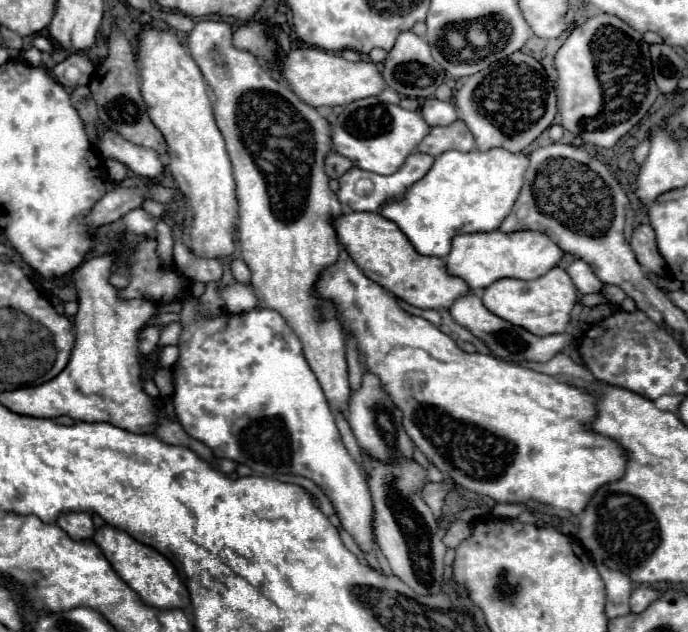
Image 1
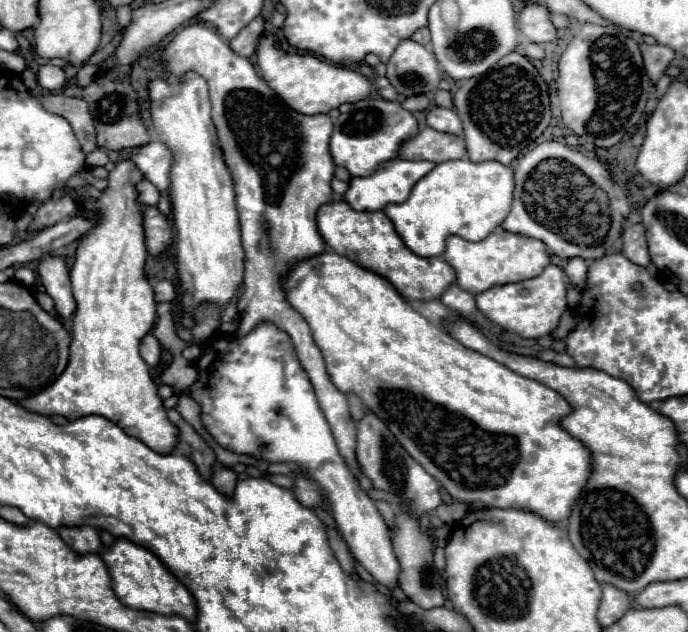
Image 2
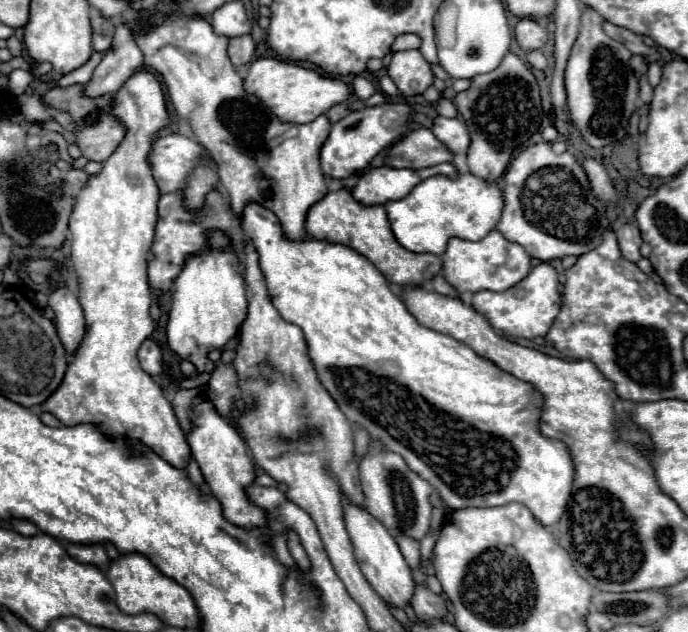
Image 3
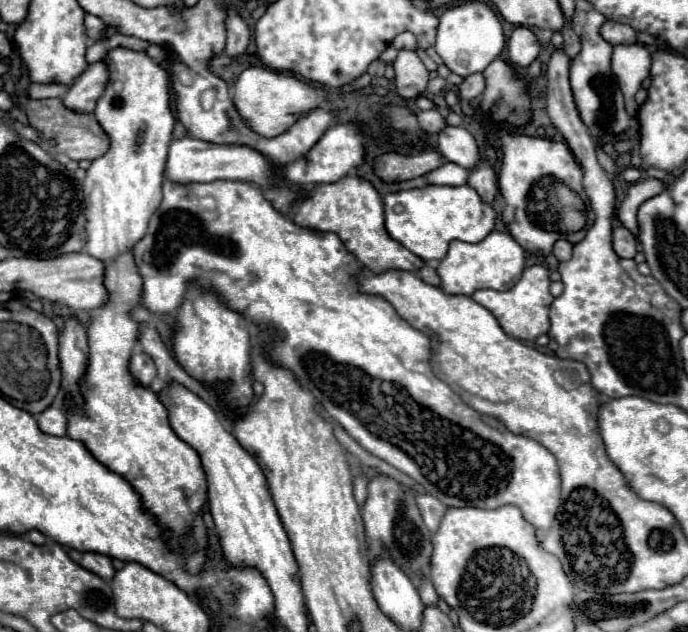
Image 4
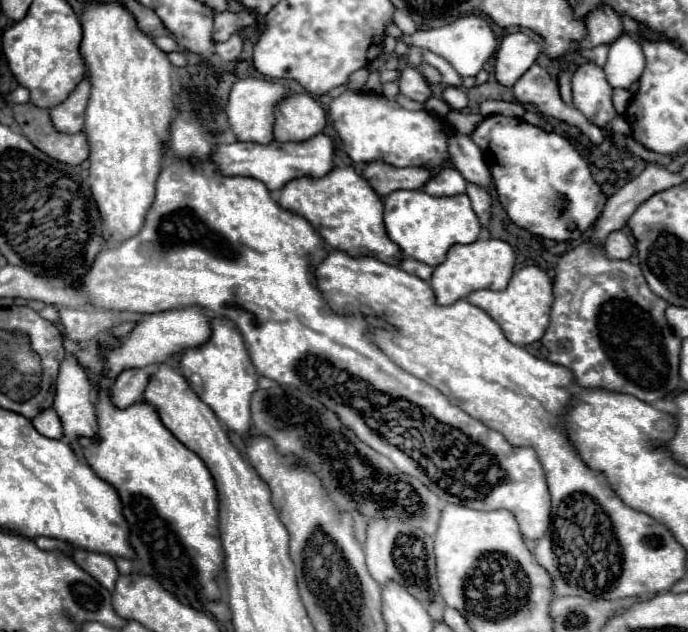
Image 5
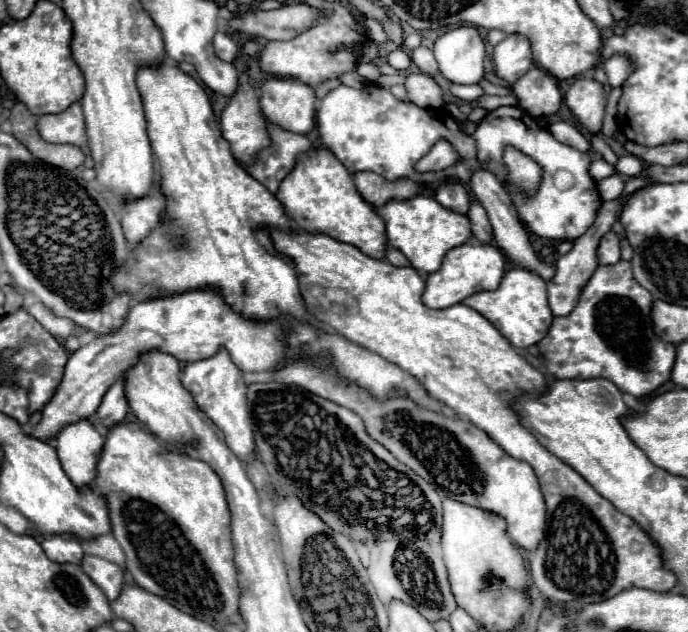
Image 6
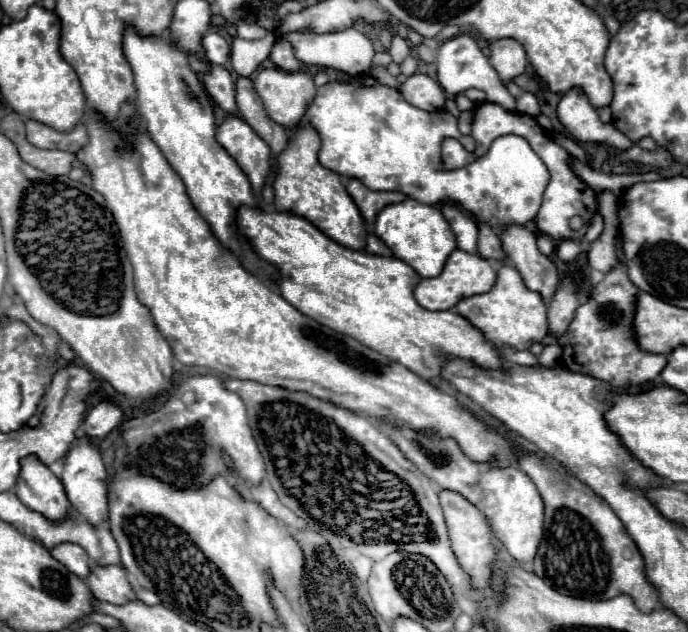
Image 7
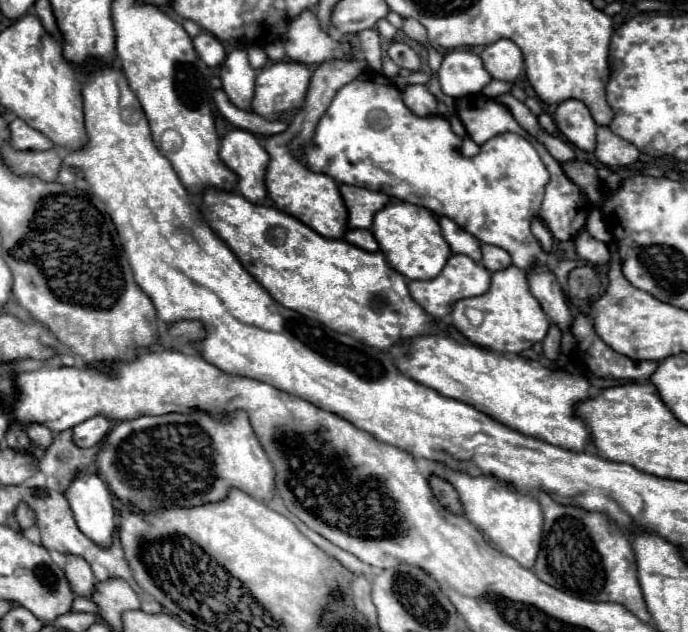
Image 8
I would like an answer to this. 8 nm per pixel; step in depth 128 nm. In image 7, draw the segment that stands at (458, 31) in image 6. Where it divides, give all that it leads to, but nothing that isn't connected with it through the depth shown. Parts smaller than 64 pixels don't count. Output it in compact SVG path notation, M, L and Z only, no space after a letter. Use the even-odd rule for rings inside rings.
M460 34L460 36L454 36L450 40L446 40L440 48L438 48L438 60L436 60L436 66L438 66L438 82L440 86L448 92L448 94L460 94L468 88L478 88L478 90L484 90L486 92L486 98L490 102L496 102L500 104L502 108L506 110L516 110L516 104L514 104L514 96L506 90L506 86L502 84L502 80L498 78L498 72L490 66L488 58L482 54L478 42L468 36L468 34Z

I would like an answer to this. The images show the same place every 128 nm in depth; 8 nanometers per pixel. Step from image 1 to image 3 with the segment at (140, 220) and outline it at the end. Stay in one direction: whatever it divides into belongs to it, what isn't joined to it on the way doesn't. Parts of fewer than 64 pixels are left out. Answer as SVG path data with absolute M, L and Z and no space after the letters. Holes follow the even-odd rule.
M180 190L160 198L154 244L148 256L148 280L152 288L166 290L174 284L182 258L206 246L208 228L226 230L232 236L236 250L242 248L246 240L254 242L274 306L282 318L304 330L318 378L338 402L340 410L350 422L362 424L370 438L378 438L388 450L402 454L410 470L422 474L422 478L438 490L448 508L458 510L468 506L504 506L518 502L528 506L534 518L544 526L552 526L562 518L572 496L572 482L576 476L574 462L564 442L540 432L544 398L534 390L534 386L500 370L492 360L478 356L470 346L452 336L418 324L404 302L392 292L380 270L356 250L314 238L302 242L288 240L282 234L274 212L258 204L248 204L242 220L238 220L230 212L224 196L216 190L206 196L206 208L198 214L186 210Z

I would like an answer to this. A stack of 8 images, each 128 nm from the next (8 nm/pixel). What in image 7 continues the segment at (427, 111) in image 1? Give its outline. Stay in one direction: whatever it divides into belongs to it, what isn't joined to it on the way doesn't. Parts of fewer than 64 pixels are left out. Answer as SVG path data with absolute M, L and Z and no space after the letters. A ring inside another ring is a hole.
M508 224L500 234L500 242L506 258L510 258L526 286L540 292L548 302L558 288L560 278L556 266L536 248L536 234L526 226Z

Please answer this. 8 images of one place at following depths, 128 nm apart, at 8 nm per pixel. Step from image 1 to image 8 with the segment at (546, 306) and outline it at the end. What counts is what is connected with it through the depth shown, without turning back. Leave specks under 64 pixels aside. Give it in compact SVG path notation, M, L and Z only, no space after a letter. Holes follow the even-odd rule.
M512 264L512 266L492 274L492 286L486 294L476 296L476 298L458 300L452 308L452 324L454 324L454 328L458 328L466 338L470 338L478 346L486 346L494 352L518 354L526 348L532 348L532 344L544 340L546 330L550 328L550 318L544 314L538 300L530 294L524 270L520 270ZM468 306L484 312L484 320L480 326L472 326L468 322L468 318L464 314L464 310Z

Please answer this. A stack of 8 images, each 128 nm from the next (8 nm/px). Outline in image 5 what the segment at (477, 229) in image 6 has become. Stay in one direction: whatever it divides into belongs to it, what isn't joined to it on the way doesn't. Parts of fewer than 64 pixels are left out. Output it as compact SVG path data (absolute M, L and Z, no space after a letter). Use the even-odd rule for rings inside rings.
M468 184L466 194L470 196L474 212L478 214L482 226L488 226L488 222L490 222L490 200L492 200L490 192L478 184Z

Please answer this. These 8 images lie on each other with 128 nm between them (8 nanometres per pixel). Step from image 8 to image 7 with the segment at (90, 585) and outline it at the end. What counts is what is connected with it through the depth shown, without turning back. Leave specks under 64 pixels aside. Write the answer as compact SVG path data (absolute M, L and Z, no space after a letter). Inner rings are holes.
M70 542L58 544L58 546L54 546L50 550L50 554L52 554L52 558L56 558L58 562L62 562L70 572L78 574L80 578L86 578L86 574L90 572L88 554L78 544L70 544Z

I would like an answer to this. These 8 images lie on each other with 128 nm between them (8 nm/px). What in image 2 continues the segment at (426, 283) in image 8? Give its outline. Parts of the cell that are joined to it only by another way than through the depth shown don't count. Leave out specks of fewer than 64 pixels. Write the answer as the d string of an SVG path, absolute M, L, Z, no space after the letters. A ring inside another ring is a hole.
M496 228L480 242L468 242L460 236L450 236L446 240L444 260L456 270L456 282L470 294L480 294L492 286L520 282L528 278L536 278L550 264L550 252L542 240L528 238L522 234L506 232L504 228Z

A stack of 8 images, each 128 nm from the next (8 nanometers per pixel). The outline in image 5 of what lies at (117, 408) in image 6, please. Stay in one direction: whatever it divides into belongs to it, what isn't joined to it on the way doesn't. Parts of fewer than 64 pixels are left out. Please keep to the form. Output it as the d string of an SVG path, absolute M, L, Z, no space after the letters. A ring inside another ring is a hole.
M130 368L120 372L112 386L112 402L118 408L126 408L136 400L142 400L146 384L148 384L148 374L142 368Z

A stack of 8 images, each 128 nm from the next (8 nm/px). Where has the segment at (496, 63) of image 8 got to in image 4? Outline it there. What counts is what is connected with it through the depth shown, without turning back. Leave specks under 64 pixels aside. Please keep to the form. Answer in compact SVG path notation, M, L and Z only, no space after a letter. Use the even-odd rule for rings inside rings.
M518 26L508 40L510 64L518 68L526 68L530 66L532 60L536 60L538 52L540 52L540 42L536 34L526 26Z

